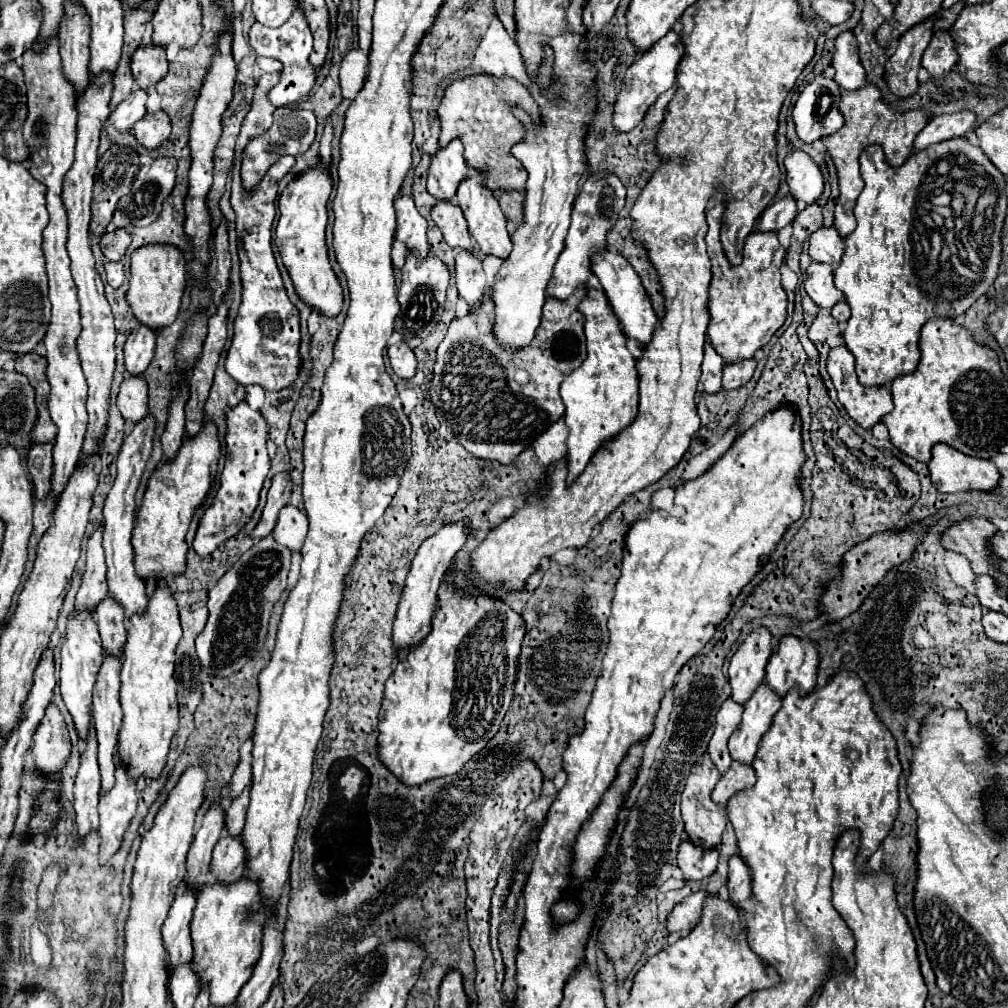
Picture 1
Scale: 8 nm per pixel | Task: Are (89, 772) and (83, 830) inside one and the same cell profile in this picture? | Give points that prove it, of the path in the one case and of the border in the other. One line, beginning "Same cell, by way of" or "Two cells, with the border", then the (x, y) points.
Same cell, by way of (88, 803), (84, 824)

